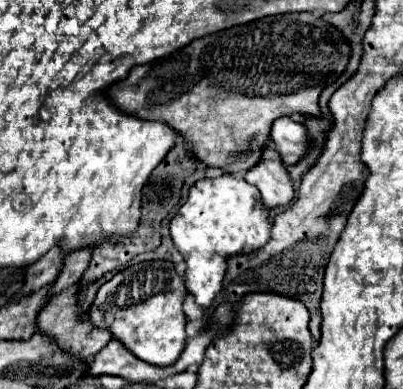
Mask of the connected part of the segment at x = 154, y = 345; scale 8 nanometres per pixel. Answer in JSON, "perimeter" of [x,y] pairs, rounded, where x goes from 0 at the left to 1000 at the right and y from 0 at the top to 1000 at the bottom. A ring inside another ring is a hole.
{"perimeter":[[[357,671],[288,702],[248,738],[223,789],[223,820],[233,820],[233,841],[273,841],[273,856],[283,856],[303,882],[313,882],[313,892],[342,923],[392,943],[412,943],[437,933],[437,923],[462,892],[462,810],[452,794],[462,758],[467,748],[457,738],[457,717],[437,702],[427,671]]]}

